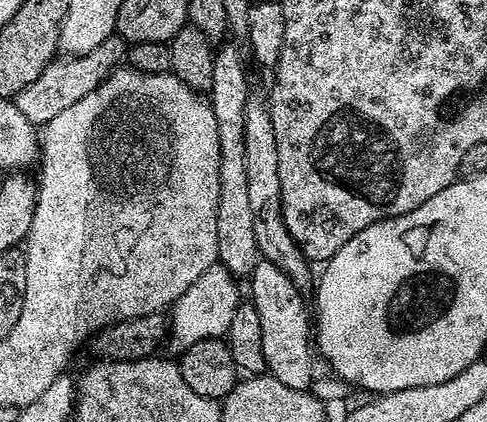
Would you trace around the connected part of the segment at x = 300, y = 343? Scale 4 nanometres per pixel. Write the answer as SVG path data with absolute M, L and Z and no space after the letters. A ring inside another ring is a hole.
M260 260L251 272L252 294L250 300L258 308L258 320L262 323L262 352L266 355L267 373L282 380L286 388L309 389L312 382L312 354L314 358L314 326L310 321L310 306L304 303L305 295L296 287L294 280L274 264Z

